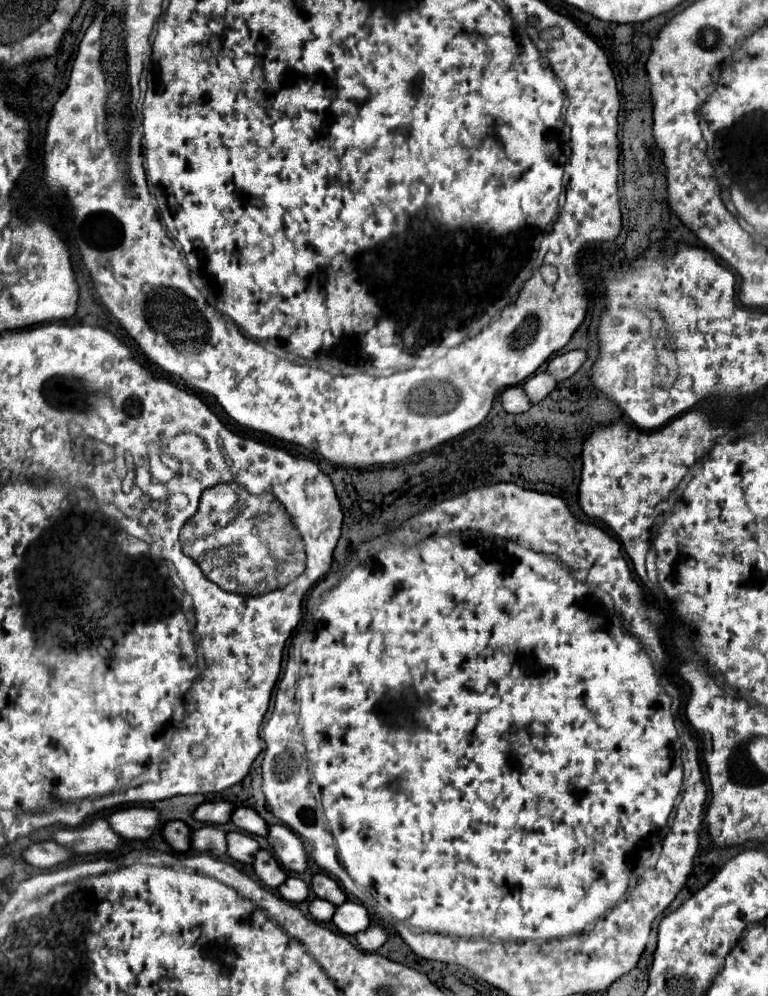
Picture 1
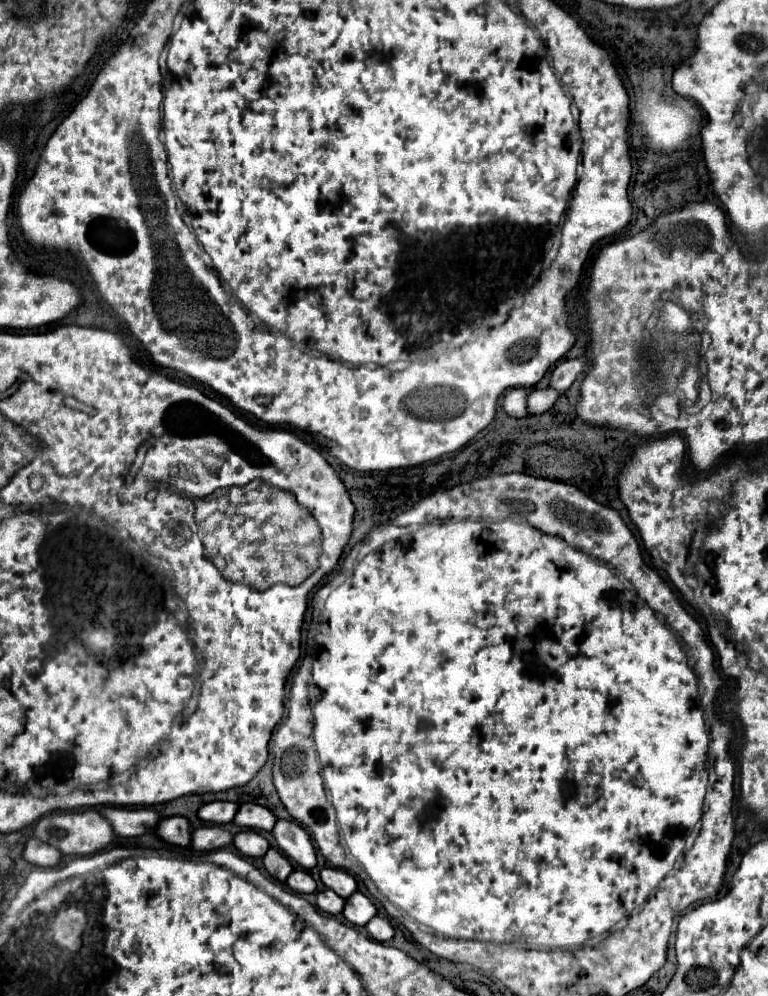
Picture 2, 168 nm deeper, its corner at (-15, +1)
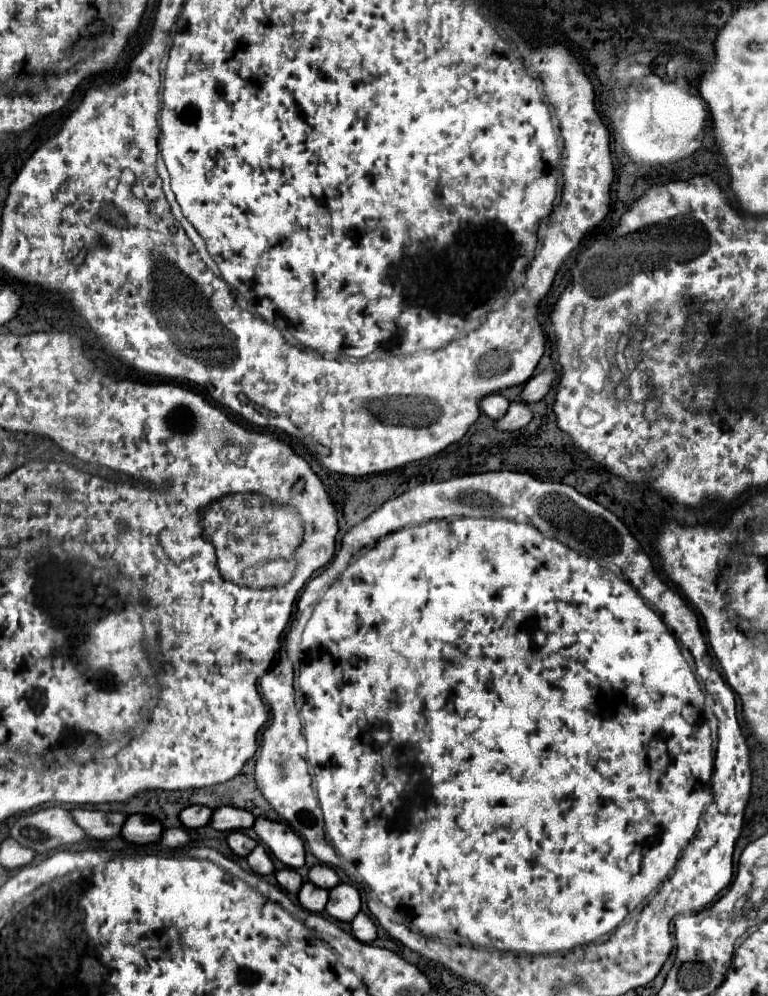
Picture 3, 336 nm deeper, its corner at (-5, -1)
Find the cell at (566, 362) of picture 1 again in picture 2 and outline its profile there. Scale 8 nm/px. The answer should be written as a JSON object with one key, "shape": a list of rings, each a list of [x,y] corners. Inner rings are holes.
{"shape":[[[575,358],[575,360],[559,362],[559,364],[555,366],[555,370],[551,372],[551,382],[549,382],[549,386],[563,394],[563,392],[575,382],[575,378],[583,372],[583,368],[585,368],[585,358]]]}

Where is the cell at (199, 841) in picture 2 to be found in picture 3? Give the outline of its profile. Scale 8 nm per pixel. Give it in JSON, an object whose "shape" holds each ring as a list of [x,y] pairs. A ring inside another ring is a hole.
{"shape":[[[169,828],[163,832],[163,838],[161,838],[161,844],[169,846],[169,848],[181,848],[189,842],[191,842],[191,836],[183,828]]]}

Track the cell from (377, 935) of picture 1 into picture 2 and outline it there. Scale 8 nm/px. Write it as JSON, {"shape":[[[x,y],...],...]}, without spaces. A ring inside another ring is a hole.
{"shape":[[[375,916],[365,928],[367,928],[367,932],[371,934],[371,938],[375,938],[375,940],[379,940],[379,942],[387,942],[387,940],[393,938],[393,928],[391,928],[391,924],[389,924],[385,918],[381,918],[381,916]]]}

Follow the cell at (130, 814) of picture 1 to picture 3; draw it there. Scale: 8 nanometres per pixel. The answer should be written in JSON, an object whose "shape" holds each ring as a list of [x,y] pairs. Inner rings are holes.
{"shape":[[[71,810],[75,822],[97,840],[109,840],[121,834],[121,828],[127,820],[127,814],[121,812],[101,812],[101,810]]]}

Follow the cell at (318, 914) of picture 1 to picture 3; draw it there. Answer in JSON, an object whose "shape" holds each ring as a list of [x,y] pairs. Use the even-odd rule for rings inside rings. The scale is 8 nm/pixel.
{"shape":[[[305,882],[303,888],[299,890],[297,898],[299,898],[299,904],[305,910],[309,910],[309,912],[323,912],[325,904],[327,904],[327,898],[329,898],[329,892],[323,890],[323,888],[313,886],[311,882]]]}

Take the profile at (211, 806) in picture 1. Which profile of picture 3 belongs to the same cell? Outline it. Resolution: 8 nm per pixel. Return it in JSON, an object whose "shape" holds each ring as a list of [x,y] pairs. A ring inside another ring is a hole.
{"shape":[[[189,806],[179,814],[185,828],[201,828],[209,824],[211,816],[213,816],[213,810],[207,806]]]}

